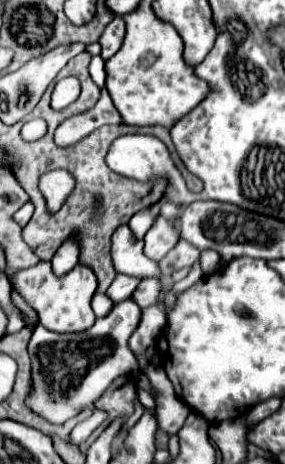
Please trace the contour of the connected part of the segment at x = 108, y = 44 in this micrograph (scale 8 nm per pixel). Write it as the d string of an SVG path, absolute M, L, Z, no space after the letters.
M115 17L103 31L101 39L99 39L99 45L101 45L101 57L103 61L107 61L109 57L113 57L121 43L123 43L123 37L125 37L125 23L121 17Z

